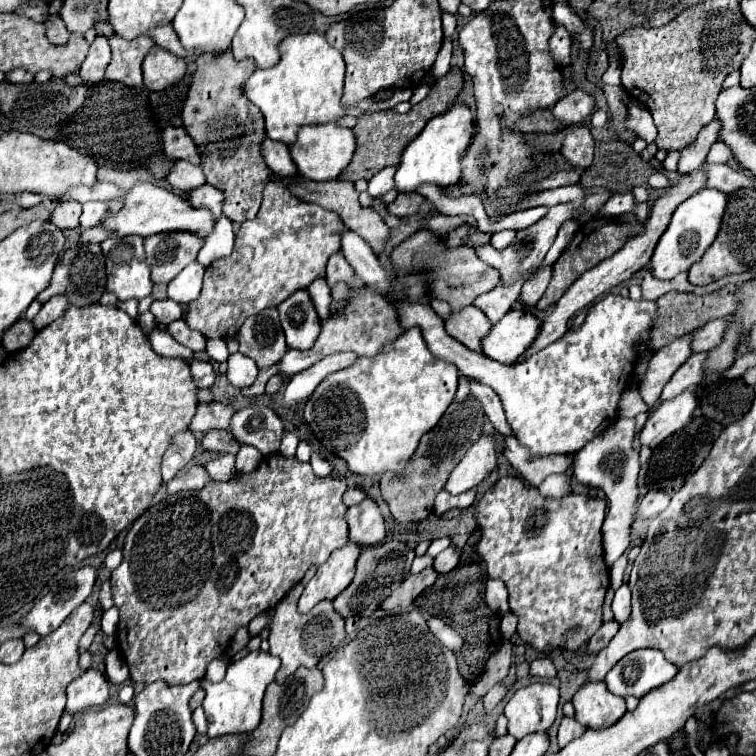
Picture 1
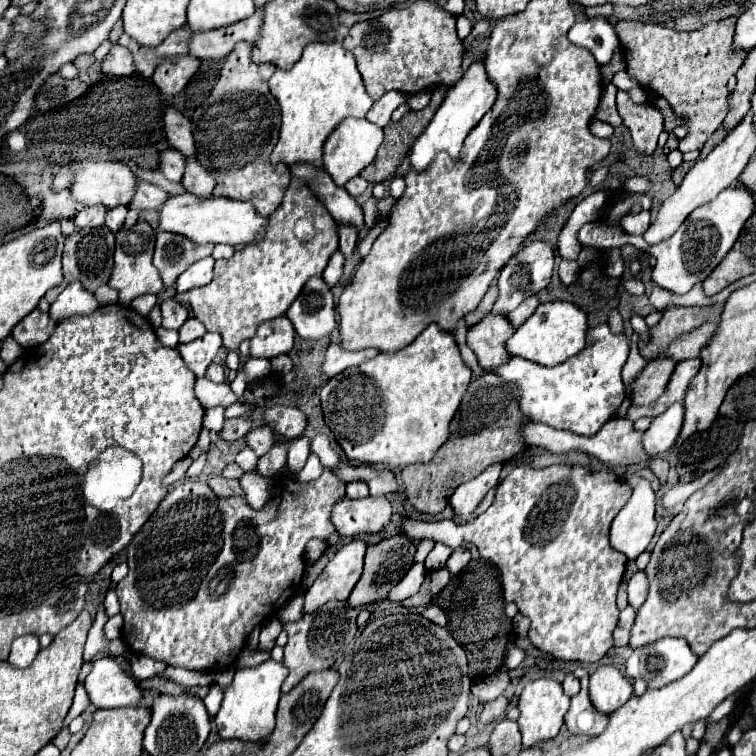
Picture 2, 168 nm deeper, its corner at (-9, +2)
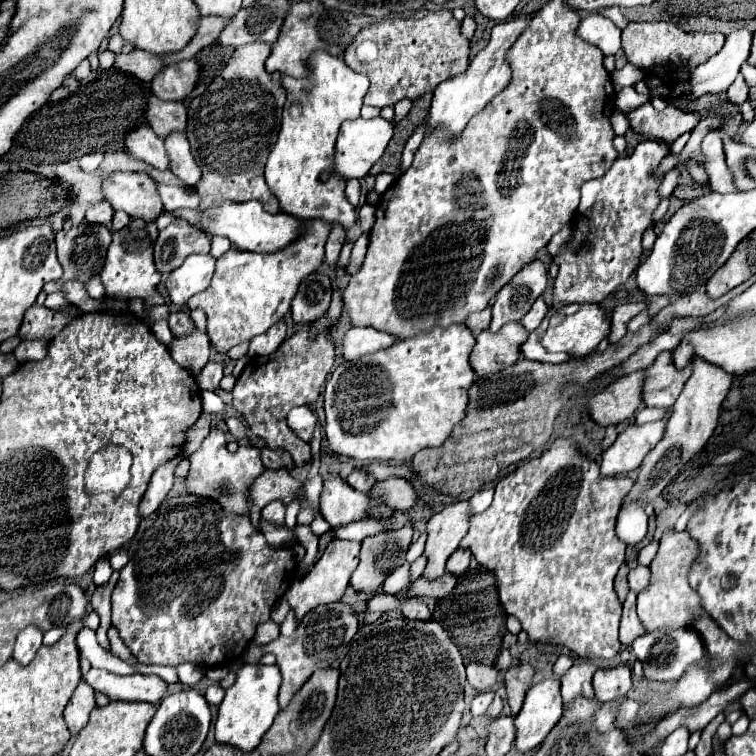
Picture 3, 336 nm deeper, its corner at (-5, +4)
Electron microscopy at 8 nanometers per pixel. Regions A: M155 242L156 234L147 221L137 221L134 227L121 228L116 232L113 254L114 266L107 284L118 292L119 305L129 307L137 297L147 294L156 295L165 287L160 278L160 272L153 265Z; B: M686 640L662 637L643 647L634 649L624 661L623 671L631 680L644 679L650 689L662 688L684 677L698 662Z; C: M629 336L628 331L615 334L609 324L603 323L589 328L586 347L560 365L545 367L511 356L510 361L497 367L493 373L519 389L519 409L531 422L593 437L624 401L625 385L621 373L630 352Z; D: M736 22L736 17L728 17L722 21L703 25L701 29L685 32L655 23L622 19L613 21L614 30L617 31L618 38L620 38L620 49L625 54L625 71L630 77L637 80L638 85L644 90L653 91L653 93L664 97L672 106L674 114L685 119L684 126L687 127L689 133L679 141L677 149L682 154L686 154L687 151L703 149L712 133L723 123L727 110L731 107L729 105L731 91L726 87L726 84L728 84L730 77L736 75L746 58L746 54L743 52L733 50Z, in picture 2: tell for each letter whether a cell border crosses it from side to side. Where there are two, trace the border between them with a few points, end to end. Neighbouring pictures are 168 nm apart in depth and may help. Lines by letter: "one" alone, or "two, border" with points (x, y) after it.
A: one
B: one
C: one
D: one

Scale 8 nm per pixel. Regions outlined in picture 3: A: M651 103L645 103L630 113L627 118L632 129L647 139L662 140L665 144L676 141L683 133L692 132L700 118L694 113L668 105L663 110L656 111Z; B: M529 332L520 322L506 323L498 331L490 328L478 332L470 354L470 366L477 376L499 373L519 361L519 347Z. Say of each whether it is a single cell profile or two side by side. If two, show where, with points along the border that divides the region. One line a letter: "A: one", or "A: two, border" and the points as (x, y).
A: one
B: one

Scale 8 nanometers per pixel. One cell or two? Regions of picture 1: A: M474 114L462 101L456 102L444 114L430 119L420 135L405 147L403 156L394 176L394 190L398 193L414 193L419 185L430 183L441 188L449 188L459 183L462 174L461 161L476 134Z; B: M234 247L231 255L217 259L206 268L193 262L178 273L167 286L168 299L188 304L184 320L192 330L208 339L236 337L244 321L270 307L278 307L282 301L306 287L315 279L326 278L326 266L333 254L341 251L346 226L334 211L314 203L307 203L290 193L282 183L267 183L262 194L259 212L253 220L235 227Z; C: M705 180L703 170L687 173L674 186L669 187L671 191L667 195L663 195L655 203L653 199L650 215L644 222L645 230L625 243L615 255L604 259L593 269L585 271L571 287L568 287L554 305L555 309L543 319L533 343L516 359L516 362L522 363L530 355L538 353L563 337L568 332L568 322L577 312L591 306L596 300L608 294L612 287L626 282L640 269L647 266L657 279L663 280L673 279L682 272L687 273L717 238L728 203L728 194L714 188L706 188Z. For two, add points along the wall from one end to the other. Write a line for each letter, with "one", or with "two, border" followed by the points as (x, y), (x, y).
A: one
B: two, border (206, 268), (203, 273), (200, 292), (195, 299), (187, 303)
C: two, border (705, 188), (701, 188), (685, 198), (674, 209), (667, 226), (656, 242), (647, 266)

